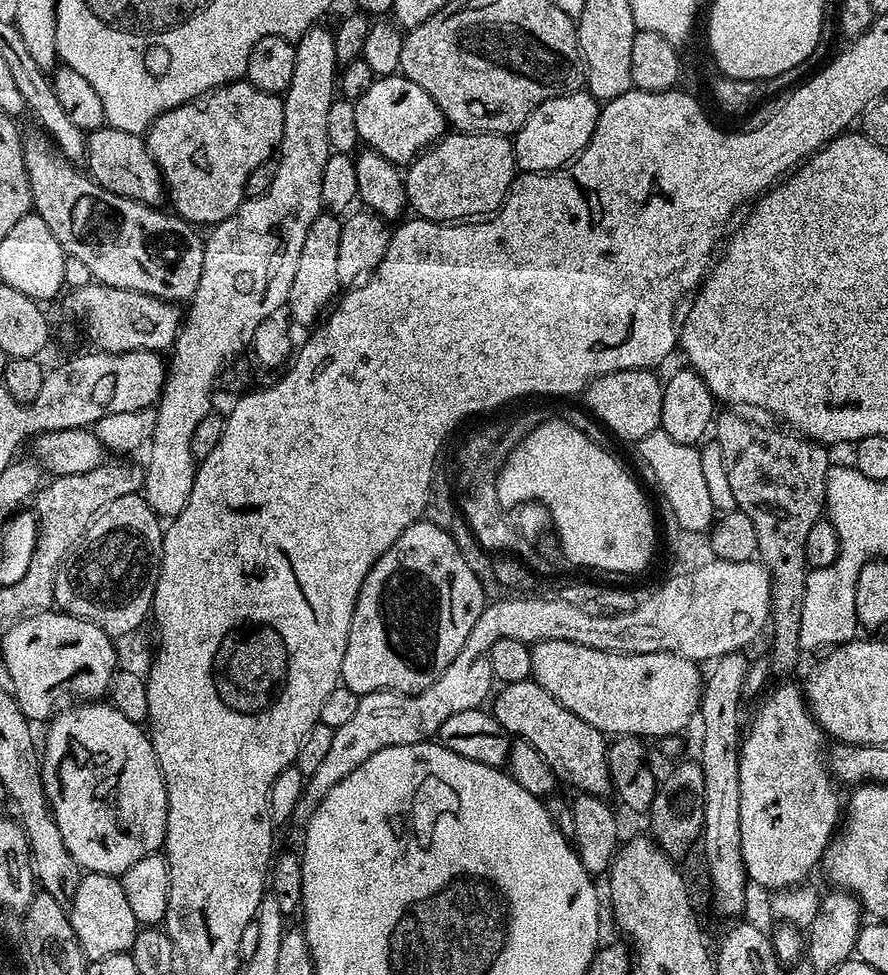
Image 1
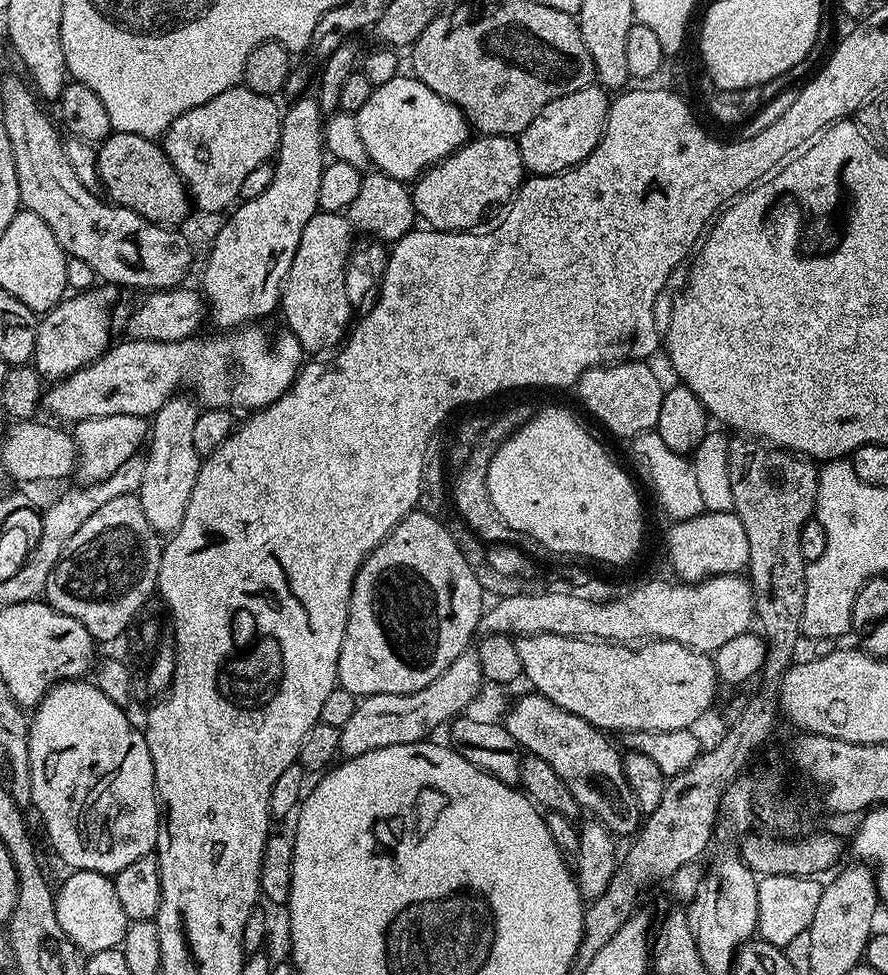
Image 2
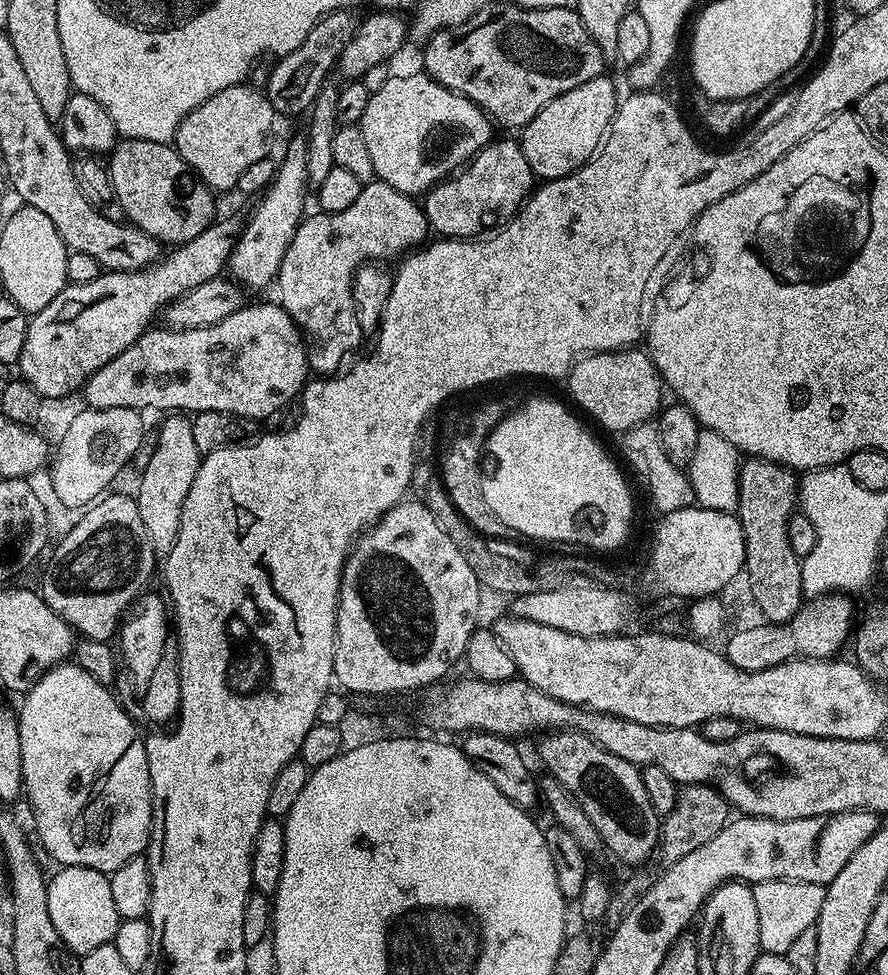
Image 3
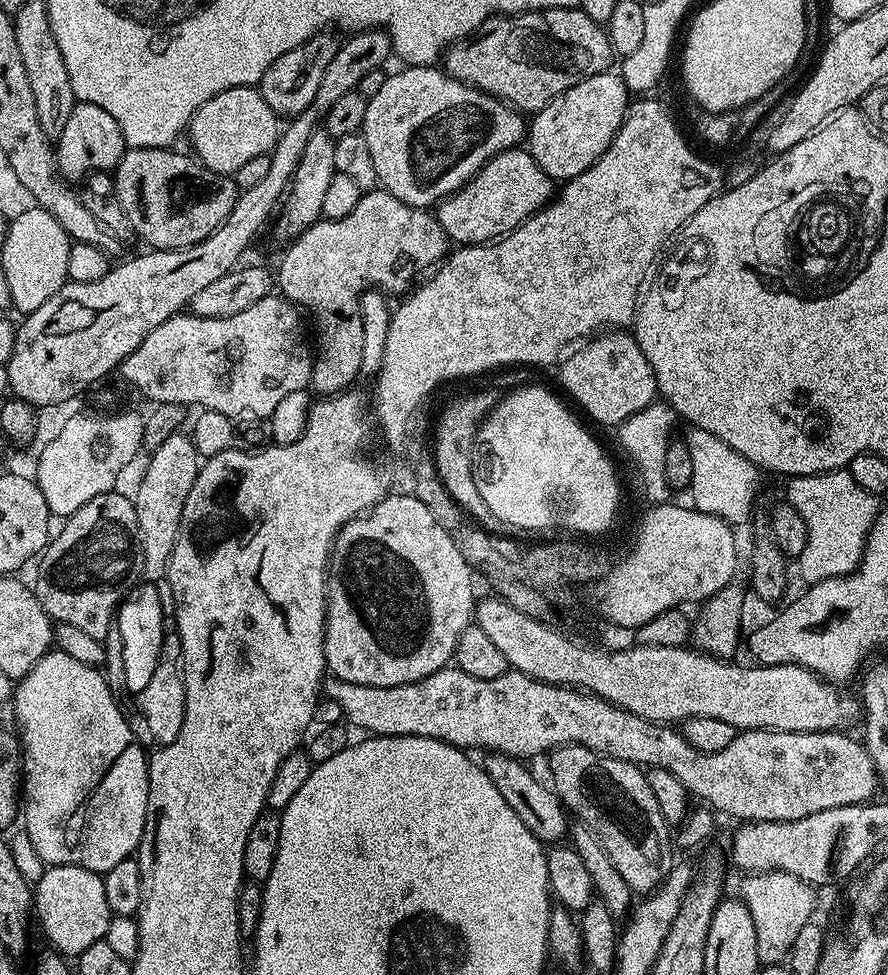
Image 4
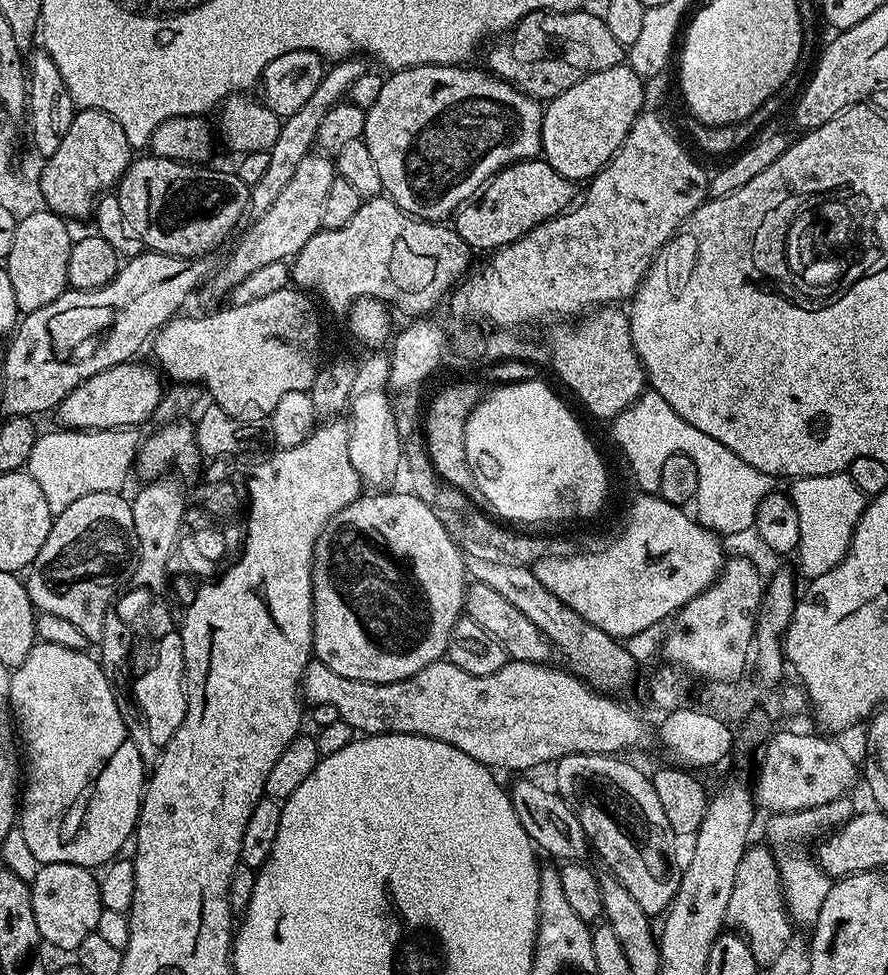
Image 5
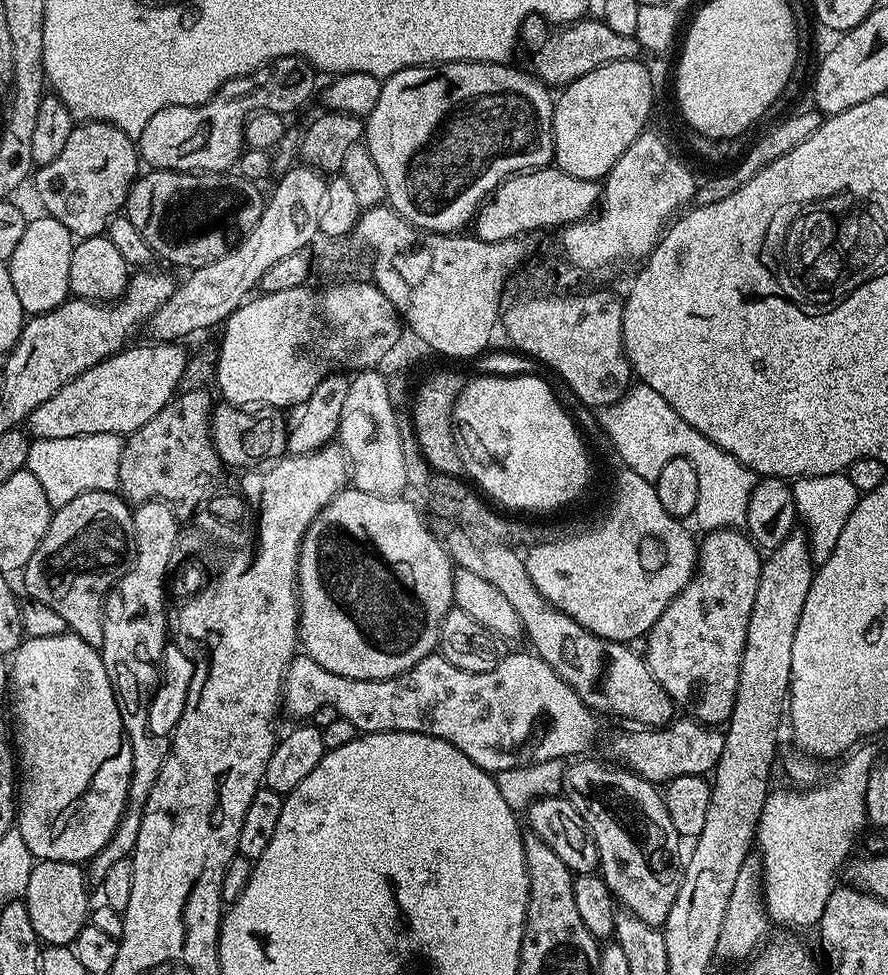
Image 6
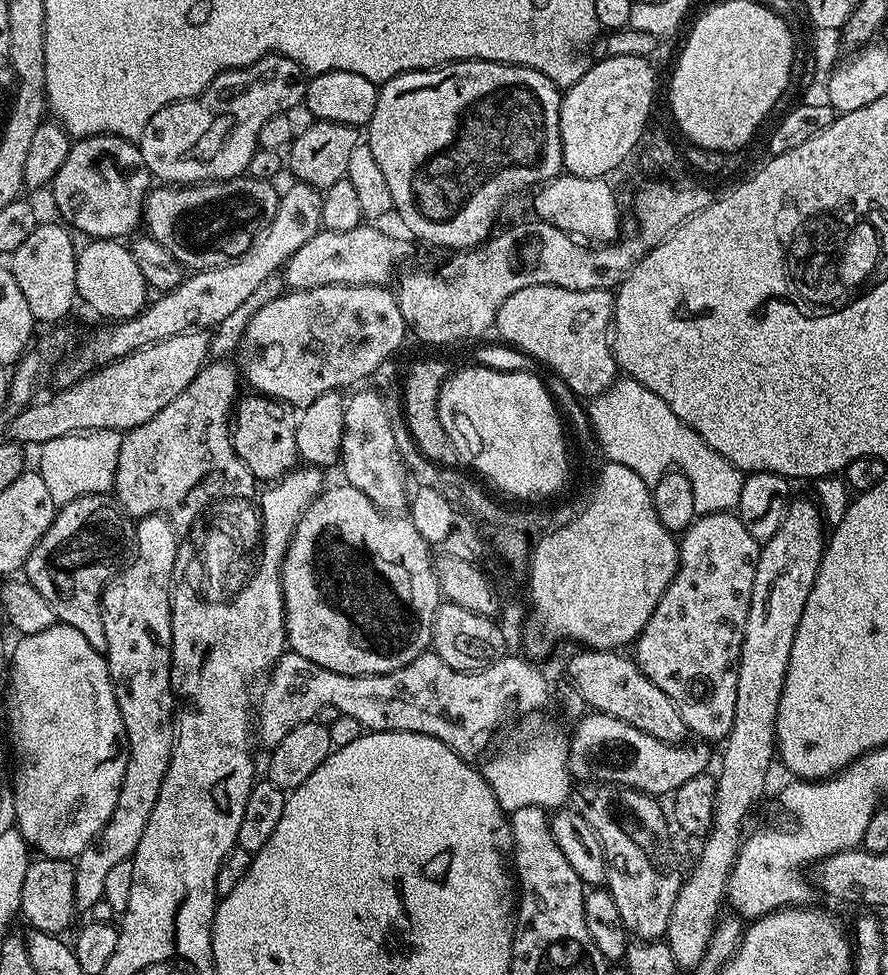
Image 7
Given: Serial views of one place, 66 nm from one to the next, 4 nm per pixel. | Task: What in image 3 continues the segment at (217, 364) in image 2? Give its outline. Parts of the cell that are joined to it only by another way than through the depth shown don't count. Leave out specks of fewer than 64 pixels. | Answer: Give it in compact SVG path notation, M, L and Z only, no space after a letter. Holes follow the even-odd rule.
M249 303L234 314L230 314L230 318L222 318L222 322L218 322L214 326L195 328L194 330L178 330L177 328L167 326L153 326L149 328L148 331L143 332L129 348L122 350L122 354L118 354L118 358L106 362L106 366L102 366L102 370L95 372L93 376L84 383L82 397L84 396L85 401L83 403L90 408L135 408L137 410L145 410L144 408L168 408L164 410L175 410L180 414L226 412L233 417L245 416L248 420L264 420L267 416L274 415L279 408L286 407L292 399L293 403L293 401L303 393L304 386L310 379L308 349L299 326L292 321L290 314L286 314L286 310L281 308L279 303L251 304L252 303Z

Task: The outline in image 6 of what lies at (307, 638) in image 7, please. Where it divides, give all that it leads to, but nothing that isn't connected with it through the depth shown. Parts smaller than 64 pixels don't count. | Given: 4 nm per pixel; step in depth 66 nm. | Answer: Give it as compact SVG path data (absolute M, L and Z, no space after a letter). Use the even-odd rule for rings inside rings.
M348 486L314 518L314 522L306 530L304 541L300 544L299 570L296 575L296 586L300 593L300 639L299 647L303 655L314 658L318 666L330 670L330 674L342 674L342 678L358 678L359 680L385 680L391 676L410 670L422 658L433 655L440 643L440 627L446 614L454 607L452 595L452 573L454 565L448 552L444 549L441 537L435 536L428 529L426 521L420 517L420 512L408 501L399 496L379 496L366 494L366 490Z

